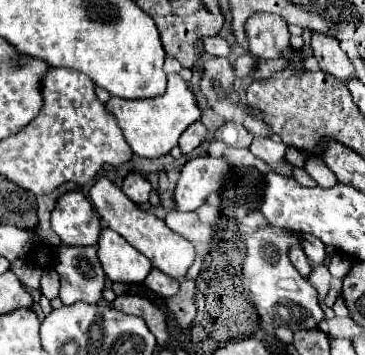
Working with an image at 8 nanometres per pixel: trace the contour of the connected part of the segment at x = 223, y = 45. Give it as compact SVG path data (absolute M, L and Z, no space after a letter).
M208 37L208 39L204 39L204 49L206 49L206 53L210 53L214 57L228 57L230 51L232 51L228 41L224 41L222 37Z

